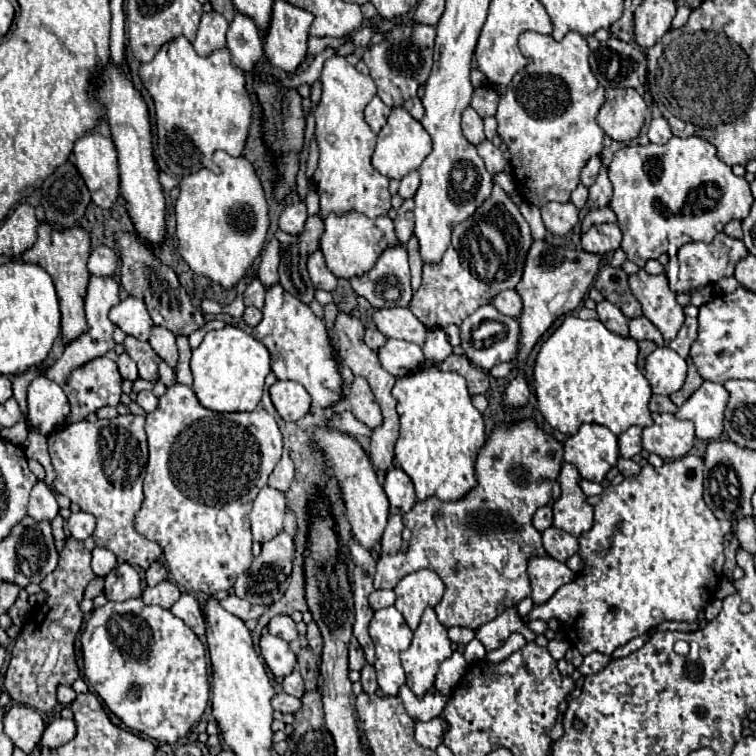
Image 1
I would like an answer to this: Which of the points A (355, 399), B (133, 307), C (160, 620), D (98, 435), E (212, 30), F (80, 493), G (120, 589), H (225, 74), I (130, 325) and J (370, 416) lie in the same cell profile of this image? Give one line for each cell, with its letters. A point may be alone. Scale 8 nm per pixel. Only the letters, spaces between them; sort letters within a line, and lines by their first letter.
A J
B I
C
D F
E
G
H

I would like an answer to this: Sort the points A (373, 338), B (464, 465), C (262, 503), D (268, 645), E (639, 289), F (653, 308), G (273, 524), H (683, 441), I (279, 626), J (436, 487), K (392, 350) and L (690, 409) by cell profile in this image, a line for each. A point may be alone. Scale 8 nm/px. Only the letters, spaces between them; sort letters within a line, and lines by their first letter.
A
B J
C G
D
E F
H
I
K
L

